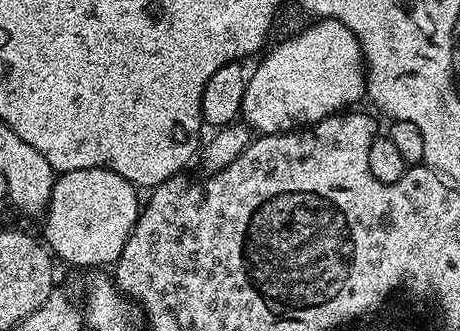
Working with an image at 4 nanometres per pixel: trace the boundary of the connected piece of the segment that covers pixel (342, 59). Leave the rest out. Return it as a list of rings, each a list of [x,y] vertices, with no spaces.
[[[336,19],[316,21],[313,27],[305,29],[301,35],[280,43],[248,76],[246,97],[242,101],[240,114],[243,122],[253,132],[260,135],[282,135],[285,131],[307,129],[313,123],[321,123],[329,115],[347,112],[360,98],[366,95],[366,68],[364,53],[354,33],[344,23]]]

